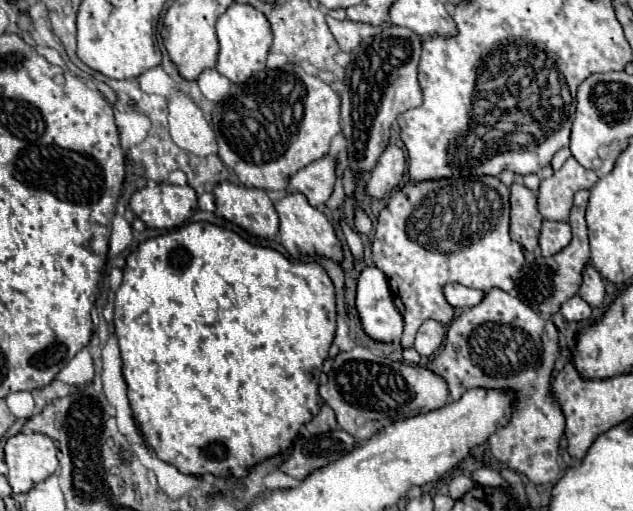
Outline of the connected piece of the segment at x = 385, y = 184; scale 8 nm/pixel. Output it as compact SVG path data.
M388 145L380 155L376 167L370 171L364 193L372 199L384 199L400 181L406 169L404 153L396 145Z

